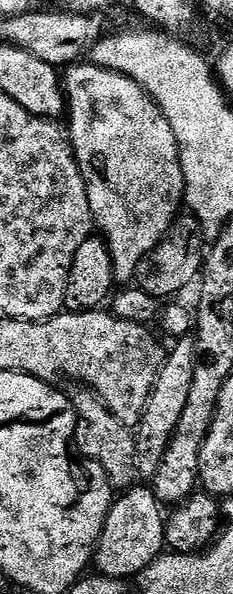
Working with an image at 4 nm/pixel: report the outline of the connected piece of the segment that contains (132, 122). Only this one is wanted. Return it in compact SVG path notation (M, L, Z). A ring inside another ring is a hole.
M76 64L66 67L61 81L65 91L65 110L69 118L71 114L71 130L69 126L71 147L75 150L75 159L79 162L83 179L87 185L89 208L91 209L91 220L94 229L98 231L103 241L106 242L109 248L109 256L113 256L113 272L115 273L116 283L134 283L141 264L147 259L149 254L152 254L158 248L160 242L166 238L167 233L180 217L181 211L179 209L184 209L185 206L187 185L185 184L185 176L183 175L181 160L179 159L179 145L173 136L173 128L169 128L169 120L165 120L165 116L161 112L159 105L132 78L127 78L124 74L118 74L112 70L106 70L103 66L96 66L94 64Z

